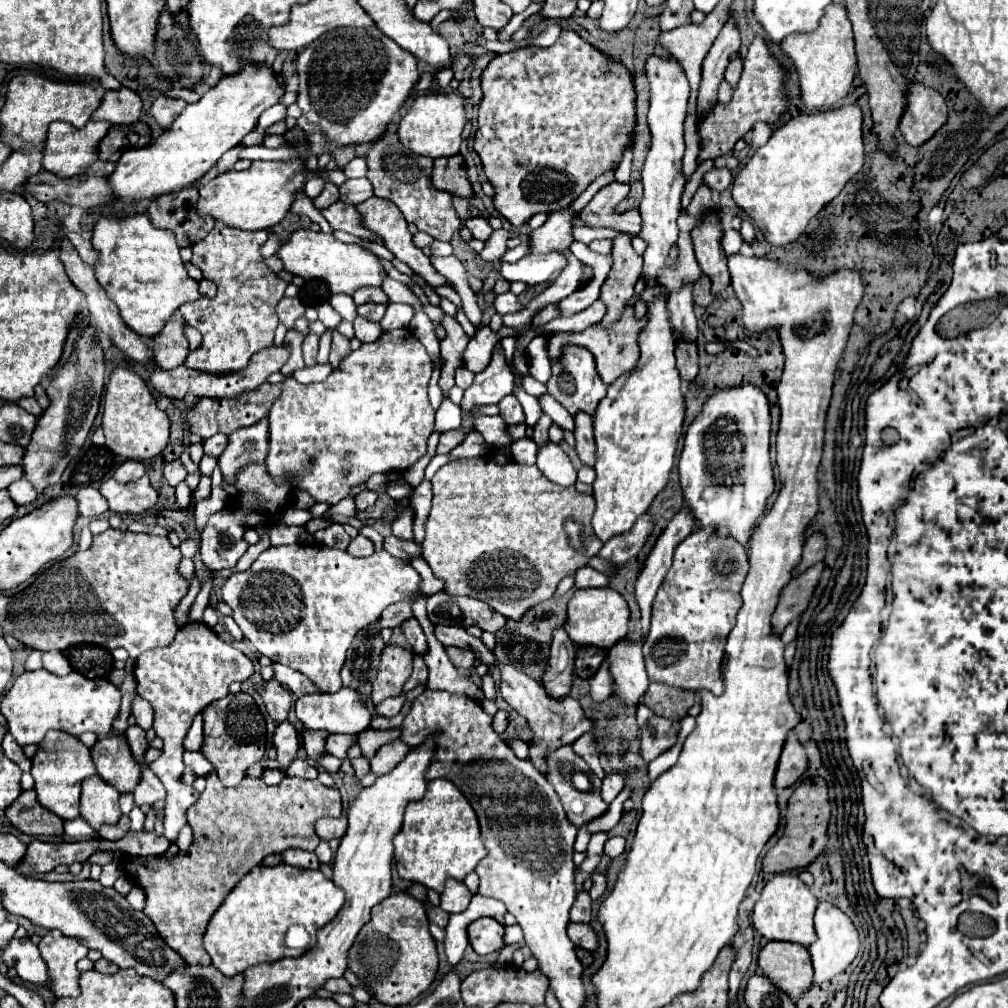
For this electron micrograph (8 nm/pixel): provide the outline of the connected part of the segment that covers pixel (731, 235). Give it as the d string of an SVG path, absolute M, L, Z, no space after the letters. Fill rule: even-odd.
M725 229L725 235L723 235L723 243L721 245L723 245L723 249L725 249L727 255L733 255L733 253L739 253L741 251L741 247L745 245L745 241L743 241L743 237L741 237L739 231Z

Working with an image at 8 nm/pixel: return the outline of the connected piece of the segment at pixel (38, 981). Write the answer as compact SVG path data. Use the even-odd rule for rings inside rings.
M19 927L13 939L7 943L7 947L1 949L1 957L7 967L17 969L23 981L49 989L51 981L49 981L47 965L39 953L39 947L29 939L29 933L23 927Z

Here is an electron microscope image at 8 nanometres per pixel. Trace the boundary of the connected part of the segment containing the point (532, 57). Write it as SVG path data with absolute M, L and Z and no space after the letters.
M563 29L561 35L559 35L559 39L557 39L557 43L553 47L547 47L547 49L527 47L527 49L519 49L519 51L513 51L513 53L497 55L489 63L489 67L483 71L481 87L483 87L483 101L481 101L481 107L479 107L479 117L477 117L479 119L479 129L475 133L475 145L473 147L475 147L477 155L479 155L481 163L483 163L483 171L487 175L487 179L495 187L495 197L493 197L495 209L513 227L521 227L535 213L551 213L551 211L563 209L565 205L569 205L571 201L575 201L589 187L591 181L595 181L601 173L605 173L617 161L621 161L623 151L625 151L627 143L631 141L631 137L635 133L635 87L633 87L629 71L619 61L613 61L613 59L605 57L603 53L599 53L595 47L591 47L587 41L583 41L571 29Z

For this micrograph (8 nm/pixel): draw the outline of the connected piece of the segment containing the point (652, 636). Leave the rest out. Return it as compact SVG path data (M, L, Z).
M711 525L697 527L693 535L675 547L673 565L653 601L651 631L643 643L651 681L689 691L709 689L713 695L723 693L721 663L727 635L735 627L735 615L741 609L741 587L747 571L745 547L735 537L719 537Z

